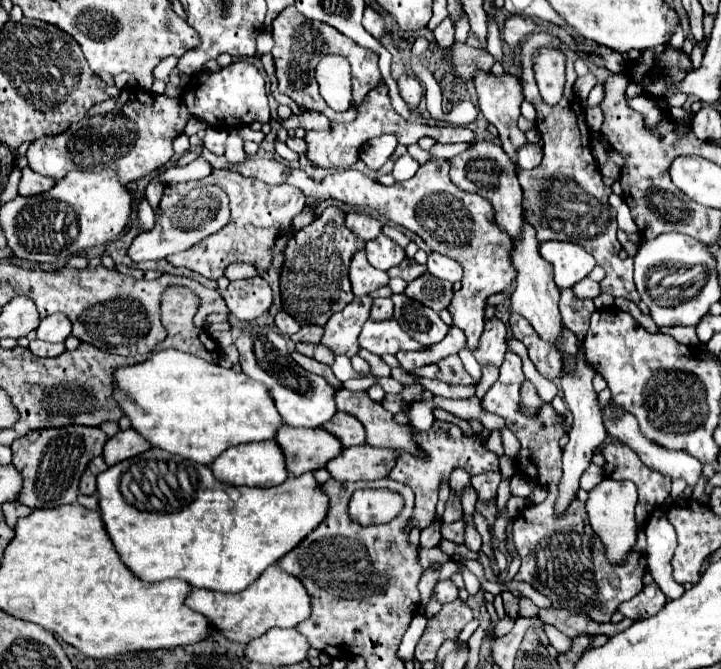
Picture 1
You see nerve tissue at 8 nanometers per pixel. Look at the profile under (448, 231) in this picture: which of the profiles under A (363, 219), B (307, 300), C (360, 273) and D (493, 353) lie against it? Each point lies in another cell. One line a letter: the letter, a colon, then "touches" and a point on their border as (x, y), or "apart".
A: touches (370, 212)
B: touches (304, 226)
C: apart
D: touches (479, 336)

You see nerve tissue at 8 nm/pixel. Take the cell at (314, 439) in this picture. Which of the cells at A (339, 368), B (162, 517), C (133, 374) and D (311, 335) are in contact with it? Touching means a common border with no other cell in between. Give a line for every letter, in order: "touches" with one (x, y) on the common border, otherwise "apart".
A: apart
B: touches (301, 474)
C: touches (276, 431)
D: apart

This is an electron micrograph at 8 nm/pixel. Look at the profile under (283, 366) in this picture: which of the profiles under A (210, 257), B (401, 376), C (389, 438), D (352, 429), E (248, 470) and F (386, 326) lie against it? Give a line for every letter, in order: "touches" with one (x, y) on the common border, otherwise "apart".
A: apart
B: apart
C: touches (334, 401)
D: touches (328, 419)
E: apart
F: apart

